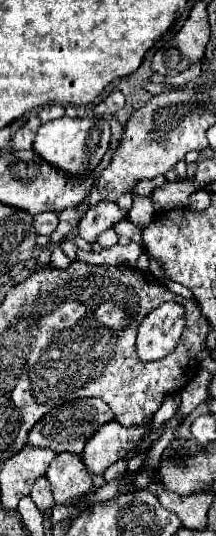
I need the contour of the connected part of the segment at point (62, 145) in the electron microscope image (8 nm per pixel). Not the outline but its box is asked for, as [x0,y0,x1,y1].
[33,117,111,175]

